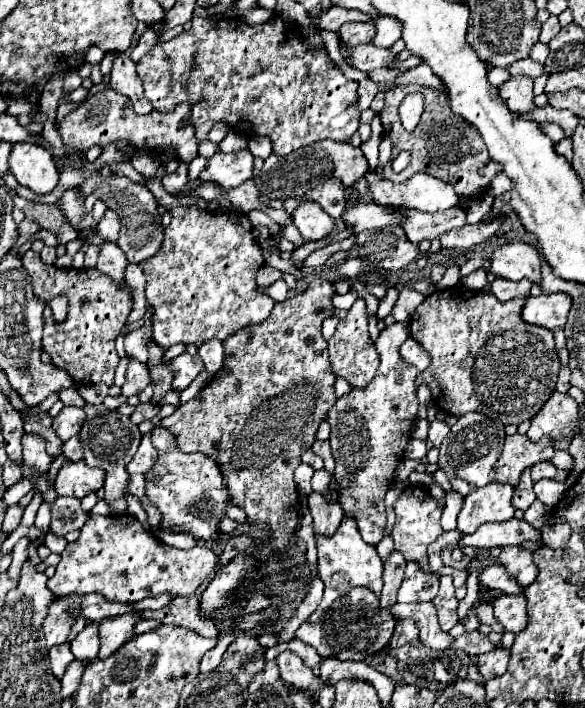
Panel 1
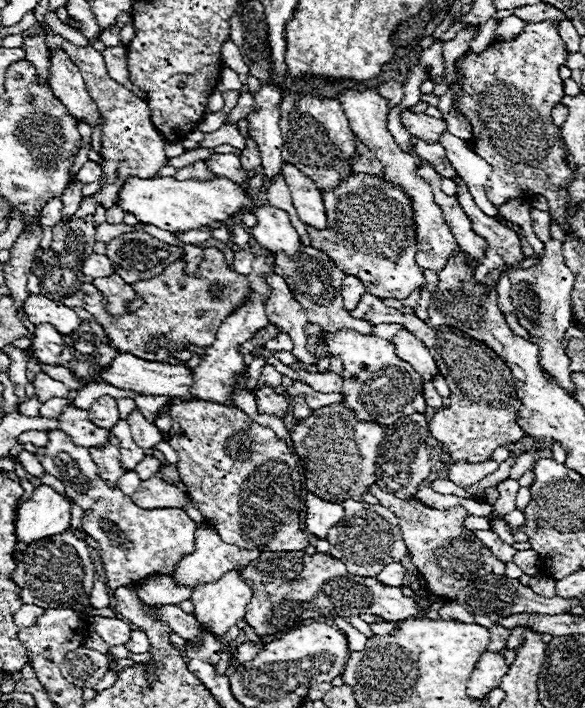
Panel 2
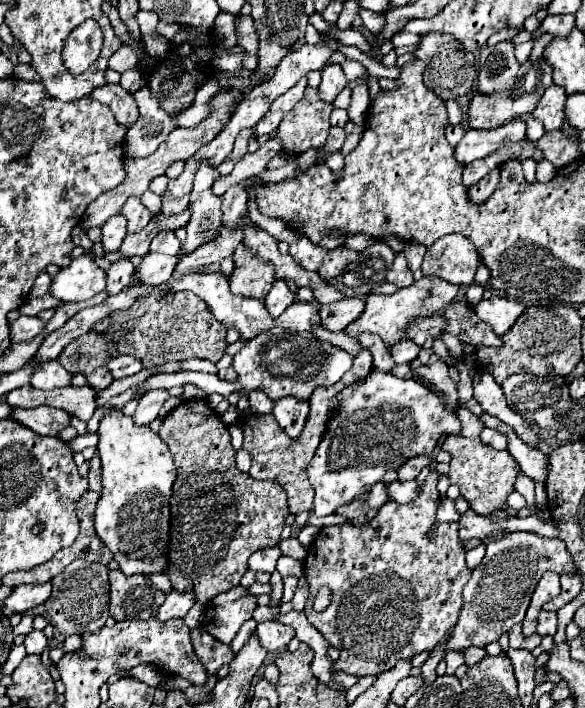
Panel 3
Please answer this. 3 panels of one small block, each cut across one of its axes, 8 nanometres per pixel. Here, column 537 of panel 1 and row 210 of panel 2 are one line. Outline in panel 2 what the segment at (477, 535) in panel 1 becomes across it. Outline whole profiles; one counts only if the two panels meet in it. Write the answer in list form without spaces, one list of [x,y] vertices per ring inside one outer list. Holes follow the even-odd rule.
[[[532,208],[530,210],[530,218],[532,218],[532,230],[534,230],[534,234],[542,240],[542,242],[546,242],[546,240],[550,240],[550,214],[548,212],[542,212],[542,210],[538,210],[538,208]]]

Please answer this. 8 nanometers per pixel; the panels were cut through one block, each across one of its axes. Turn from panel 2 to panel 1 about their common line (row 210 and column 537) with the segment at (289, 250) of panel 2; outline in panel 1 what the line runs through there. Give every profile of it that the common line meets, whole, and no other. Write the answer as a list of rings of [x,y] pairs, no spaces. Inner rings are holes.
[[[510,242],[492,252],[492,272],[514,282],[528,278],[532,284],[542,284],[540,266],[542,258],[538,250],[524,242]]]

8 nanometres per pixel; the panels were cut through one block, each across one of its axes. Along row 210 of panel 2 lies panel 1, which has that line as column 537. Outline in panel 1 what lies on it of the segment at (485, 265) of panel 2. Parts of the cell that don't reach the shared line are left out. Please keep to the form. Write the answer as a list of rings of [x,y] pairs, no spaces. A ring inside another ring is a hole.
[[[540,462],[538,466],[532,466],[532,480],[538,482],[540,478],[550,478],[550,480],[558,480],[558,482],[564,482],[568,478],[568,474],[564,470],[558,470],[554,468],[552,462]]]

